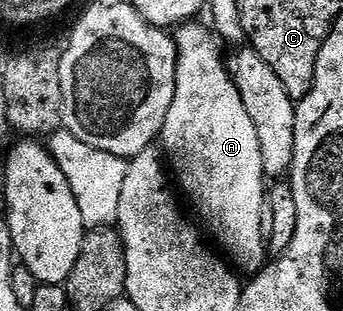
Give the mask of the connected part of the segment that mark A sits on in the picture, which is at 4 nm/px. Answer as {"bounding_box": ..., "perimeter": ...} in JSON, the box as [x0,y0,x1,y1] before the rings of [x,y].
{"bounding_box":[161,23,269,275],"perimeter":[[[188,23],[173,37],[177,50],[175,59],[177,79],[173,103],[169,107],[169,115],[165,115],[161,145],[163,141],[162,148],[165,150],[170,172],[181,193],[183,188],[182,196],[184,198],[187,196],[191,200],[192,207],[199,212],[198,220],[202,228],[215,236],[214,244],[244,274],[247,272],[247,275],[254,275],[263,268],[269,257],[269,249],[265,244],[265,206],[269,197],[265,192],[265,185],[263,189],[265,176],[262,169],[261,145],[258,142],[257,128],[254,127],[253,119],[245,109],[234,79],[228,72],[225,52],[223,53],[222,49],[224,46],[220,38],[206,24],[205,26],[199,24]]]}

